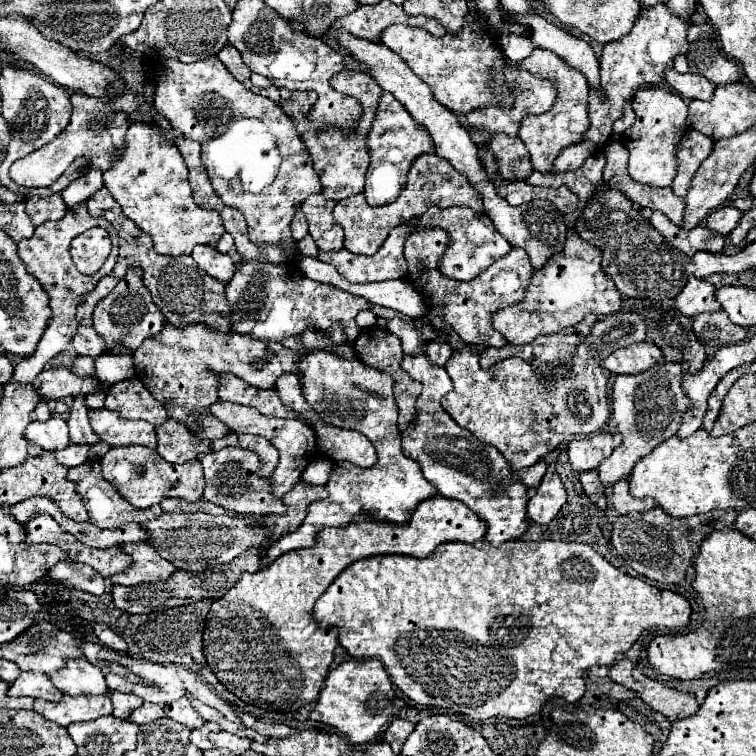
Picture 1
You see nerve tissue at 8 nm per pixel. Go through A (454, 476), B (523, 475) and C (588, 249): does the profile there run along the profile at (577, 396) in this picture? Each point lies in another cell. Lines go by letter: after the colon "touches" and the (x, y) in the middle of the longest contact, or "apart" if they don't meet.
A: touches (467, 427)
B: touches (528, 466)
C: touches (610, 314)

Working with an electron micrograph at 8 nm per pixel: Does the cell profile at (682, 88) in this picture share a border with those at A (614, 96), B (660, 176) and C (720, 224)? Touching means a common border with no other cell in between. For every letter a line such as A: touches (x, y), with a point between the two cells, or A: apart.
A: touches (664, 73)
B: touches (681, 96)
C: apart

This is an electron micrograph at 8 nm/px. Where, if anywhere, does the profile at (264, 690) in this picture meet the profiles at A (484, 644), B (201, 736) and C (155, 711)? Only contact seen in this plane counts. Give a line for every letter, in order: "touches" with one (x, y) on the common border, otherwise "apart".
A: touches (377, 555)
B: apart
C: apart

